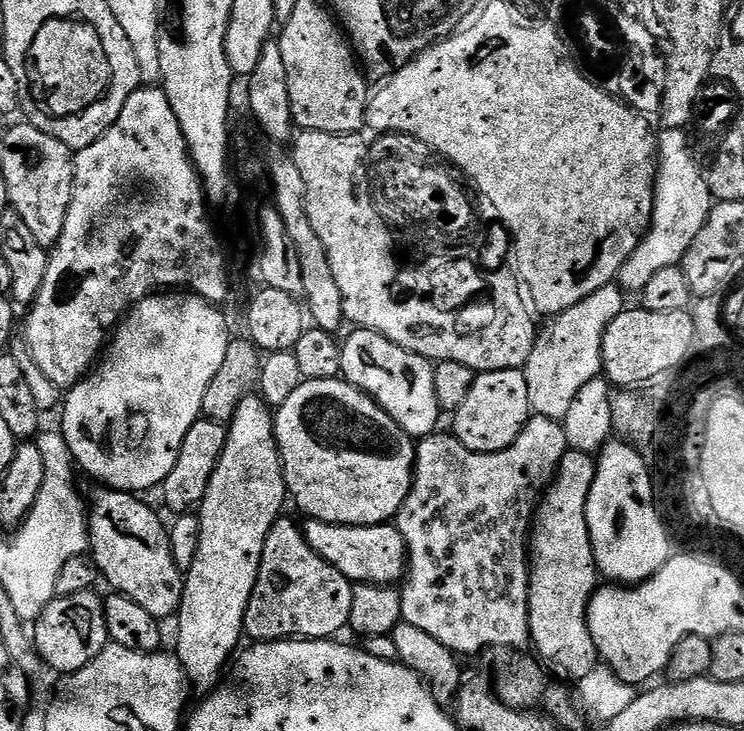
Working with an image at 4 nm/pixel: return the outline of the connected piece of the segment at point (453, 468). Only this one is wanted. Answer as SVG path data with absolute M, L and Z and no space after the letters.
M531 415L526 426L518 434L518 438L510 447L501 452L475 452L463 444L455 434L440 436L433 434L425 436L416 444L416 474L412 479L412 490L408 495L400 512L394 517L394 523L404 536L408 545L406 583L403 585L402 598L403 623L414 626L418 630L426 630L430 638L438 638L442 646L452 652L472 656L475 652L484 652L487 648L524 648L529 647L532 630L530 628L530 614L528 613L528 573L530 571L530 533L536 509L548 491L549 484L556 479L560 470L560 463L569 455L568 439L564 433L564 425L560 420L549 417Z

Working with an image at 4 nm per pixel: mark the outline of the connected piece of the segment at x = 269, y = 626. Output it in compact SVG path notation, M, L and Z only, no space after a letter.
M281 518L270 530L264 543L264 553L260 563L260 577L246 610L244 631L256 642L303 638L305 640L327 640L339 637L343 628L349 627L350 606L352 605L353 581L347 580L330 562L326 562L308 545L301 525Z

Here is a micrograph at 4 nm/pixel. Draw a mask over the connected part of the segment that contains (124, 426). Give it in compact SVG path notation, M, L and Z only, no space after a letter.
M153 294L132 305L124 319L116 325L114 335L107 345L106 355L95 365L91 374L85 376L83 380L79 380L67 393L68 401L64 404L64 424L68 427L66 439L68 448L72 451L73 461L83 471L85 468L94 479L101 480L104 486L117 492L144 494L147 488L152 488L155 484L156 487L163 485L165 478L172 473L178 462L180 447L190 426L194 426L196 421L201 419L206 390L210 386L210 382L214 382L214 374L218 374L218 369L222 366L222 358L226 358L230 333L228 333L228 324L224 321L224 316L220 311L221 309L217 305L210 303L209 300L204 300L199 294Z

